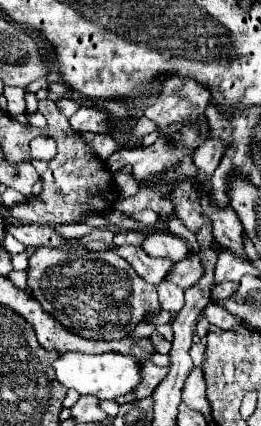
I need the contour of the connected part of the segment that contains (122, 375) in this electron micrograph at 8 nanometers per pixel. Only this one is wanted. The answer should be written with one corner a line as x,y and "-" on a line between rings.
60,354
54,360
54,372
56,378
68,388
78,394
96,396
100,400
114,400
116,396
132,392
140,382
140,364
134,356
122,356
122,354

